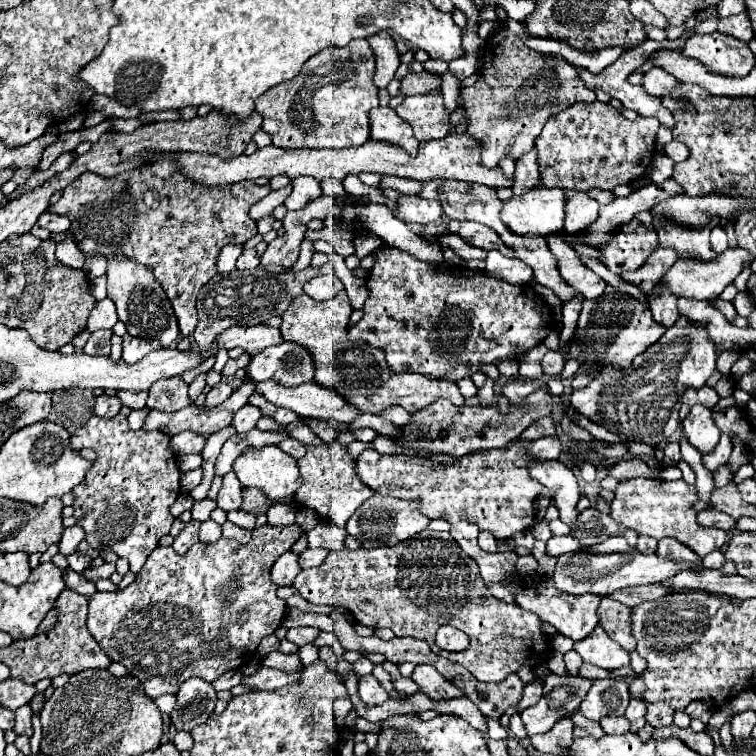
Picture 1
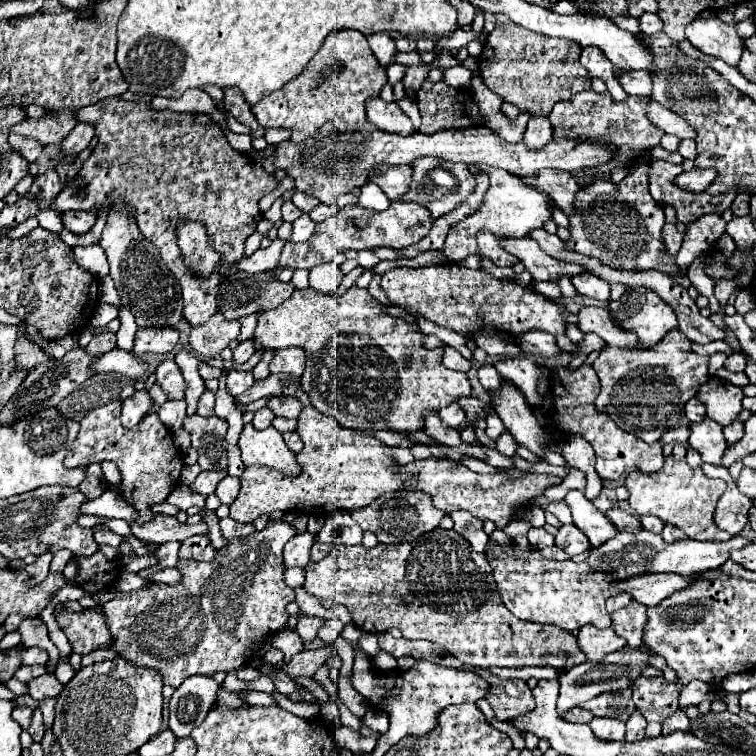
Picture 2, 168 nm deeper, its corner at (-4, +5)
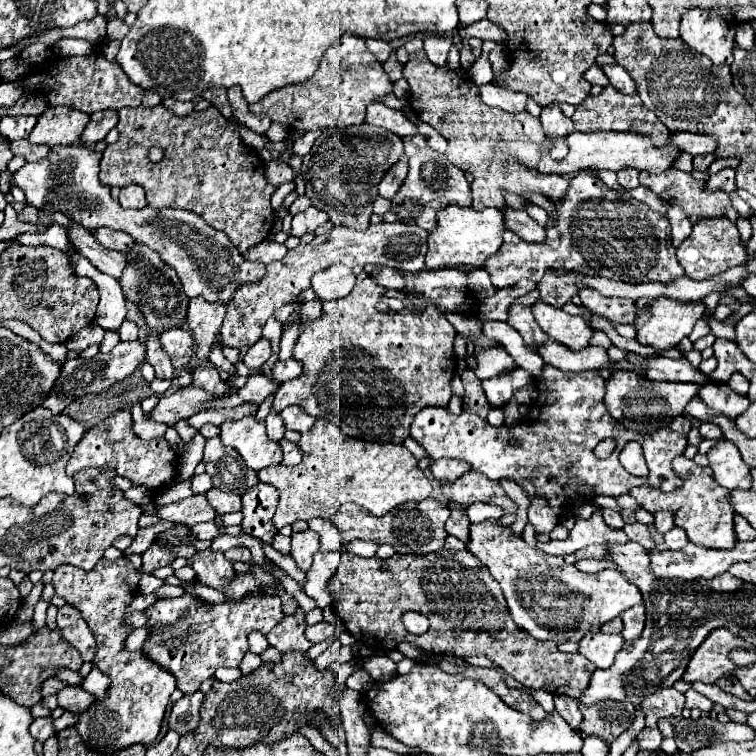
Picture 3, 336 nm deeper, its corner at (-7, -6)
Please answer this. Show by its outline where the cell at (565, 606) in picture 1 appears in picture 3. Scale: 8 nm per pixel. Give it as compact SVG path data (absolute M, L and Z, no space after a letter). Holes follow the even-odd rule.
M494 519L472 523L468 549L500 583L514 623L536 639L554 639L558 643L568 639L580 641L586 633L600 631L606 621L618 617L622 611L644 603L640 589L628 583L616 569L592 575L580 573L574 565L564 563L562 557L528 547L508 527L494 525Z

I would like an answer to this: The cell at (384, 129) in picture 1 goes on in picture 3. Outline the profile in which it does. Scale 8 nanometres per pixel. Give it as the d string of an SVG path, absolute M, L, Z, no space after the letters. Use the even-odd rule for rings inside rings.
M372 103L366 109L366 123L382 127L386 131L392 131L400 137L408 137L408 135L416 135L416 125L412 121L408 121L402 111L390 109L384 103Z

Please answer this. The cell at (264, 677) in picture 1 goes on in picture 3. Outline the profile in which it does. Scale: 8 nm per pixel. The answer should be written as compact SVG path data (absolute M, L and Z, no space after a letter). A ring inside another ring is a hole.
M332 641L330 645L328 645L328 649L322 653L322 655L318 655L316 657L316 661L314 661L314 665L316 665L316 669L320 671L324 671L324 669L328 669L334 661L336 661L336 657L338 657L338 651L340 651L340 641Z

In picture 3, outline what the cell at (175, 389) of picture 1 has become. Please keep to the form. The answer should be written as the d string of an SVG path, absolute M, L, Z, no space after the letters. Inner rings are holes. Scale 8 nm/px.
M152 333L148 335L148 341L146 341L146 359L154 367L158 379L166 379L166 381L174 379L174 367L172 367L168 355L162 351L162 347L158 343L158 335L152 335Z

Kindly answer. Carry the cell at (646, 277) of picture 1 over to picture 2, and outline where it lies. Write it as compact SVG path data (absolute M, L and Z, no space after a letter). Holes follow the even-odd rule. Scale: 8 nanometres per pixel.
M667 222L663 226L663 240L665 240L665 246L667 246L667 252L671 256L677 254L681 242L683 242L683 234L677 230L677 224L675 222Z

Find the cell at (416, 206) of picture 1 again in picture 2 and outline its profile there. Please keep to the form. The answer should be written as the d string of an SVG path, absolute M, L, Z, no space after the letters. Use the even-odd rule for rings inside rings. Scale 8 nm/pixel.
M391 202L387 210L383 212L375 212L375 210L367 210L361 206L345 206L339 208L329 220L317 224L313 236L303 242L303 244L295 244L295 242L285 242L285 248L281 252L279 264L273 270L267 270L269 280L277 278L277 274L285 268L313 268L321 262L331 262L335 258L335 254L345 252L345 250L371 250L371 248L393 248L393 250L403 250L411 244L417 244L419 240L423 240L429 230L431 230L433 220L429 220L429 212L425 212L425 208L421 208L419 204L405 204L405 202Z

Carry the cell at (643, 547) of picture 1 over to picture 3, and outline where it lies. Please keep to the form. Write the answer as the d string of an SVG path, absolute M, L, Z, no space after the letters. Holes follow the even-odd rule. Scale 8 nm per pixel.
M658 511L654 513L654 529L658 533L668 533L670 529L674 527L674 519L672 519L672 513L670 511Z

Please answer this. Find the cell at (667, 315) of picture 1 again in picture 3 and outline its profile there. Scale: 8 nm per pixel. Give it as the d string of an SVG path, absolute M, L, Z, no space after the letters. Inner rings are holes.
M726 217L702 219L694 225L690 237L684 239L684 243L678 247L678 261L682 263L690 279L710 279L712 275L718 275L728 267L742 265L746 261L746 251L740 245L740 235L736 225L730 223Z

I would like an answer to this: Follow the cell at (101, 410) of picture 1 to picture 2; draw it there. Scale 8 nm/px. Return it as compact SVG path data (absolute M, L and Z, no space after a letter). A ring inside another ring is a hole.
M145 390L135 392L131 398L123 400L121 422L125 424L125 428L137 426L137 422L151 410L151 406L153 406L153 400L151 400L149 392L145 392Z

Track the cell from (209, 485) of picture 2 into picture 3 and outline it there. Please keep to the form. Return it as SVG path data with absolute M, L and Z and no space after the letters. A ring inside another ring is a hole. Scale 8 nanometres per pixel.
M192 495L188 499L182 499L178 503L158 507L158 515L166 521L182 523L182 525L196 525L200 521L212 521L216 517L216 511L208 503L206 495Z

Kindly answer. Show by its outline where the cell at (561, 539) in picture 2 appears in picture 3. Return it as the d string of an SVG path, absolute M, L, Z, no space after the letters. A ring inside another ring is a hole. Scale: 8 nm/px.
M590 545L586 549L580 549L576 551L576 559L602 559L606 553L606 547L604 545Z

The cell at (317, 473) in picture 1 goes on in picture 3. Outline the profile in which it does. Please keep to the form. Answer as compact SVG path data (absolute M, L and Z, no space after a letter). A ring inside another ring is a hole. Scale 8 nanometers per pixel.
M316 419L314 427L302 433L298 445L304 451L300 465L276 465L258 471L258 479L274 485L280 493L280 503L272 517L276 529L292 525L298 519L310 521L314 517L322 517L332 521L332 515L336 515L344 503L356 503L352 515L368 513L382 517L400 503L430 497L430 481L418 469L418 461L412 457L412 453L402 445L366 443L362 439L346 437L340 427L326 419Z

